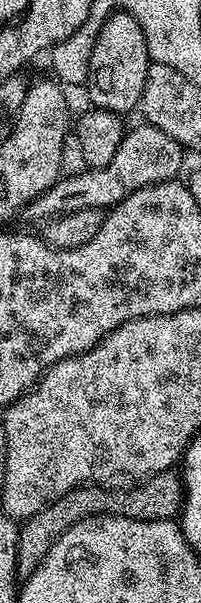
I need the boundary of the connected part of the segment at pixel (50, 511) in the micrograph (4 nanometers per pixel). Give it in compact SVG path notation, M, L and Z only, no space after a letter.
M179 473L156 474L133 486L136 486L133 490L112 490L116 488L105 488L100 484L75 486L70 492L66 492L66 496L46 504L42 512L34 512L34 516L23 519L18 536L17 575L27 576L34 573L38 564L46 560L56 539L61 538L69 528L86 518L117 514L134 520L166 520L175 519L179 515L184 504L184 484Z

